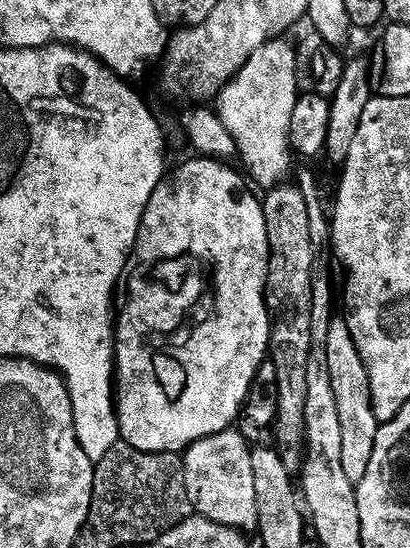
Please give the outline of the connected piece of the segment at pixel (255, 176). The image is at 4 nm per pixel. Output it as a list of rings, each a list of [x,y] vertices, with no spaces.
[[[286,39],[267,41],[254,54],[254,57],[248,59],[246,65],[234,77],[231,77],[230,82],[224,86],[216,98],[216,112],[234,137],[234,142],[238,144],[237,154],[246,163],[245,172],[249,180],[262,191],[273,189],[275,185],[281,185],[287,180],[286,172],[290,169],[290,157],[292,158],[290,148],[292,111],[296,111],[296,103],[300,96],[296,79],[298,55],[293,44],[289,45],[288,42],[282,40]]]

